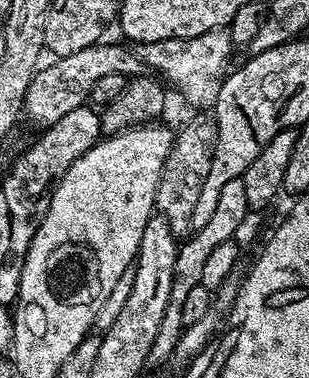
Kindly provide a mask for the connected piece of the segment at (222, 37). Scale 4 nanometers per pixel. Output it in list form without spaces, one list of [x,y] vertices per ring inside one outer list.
[[[218,28],[209,30],[197,38],[188,40],[165,38],[153,44],[155,48],[147,48],[147,52],[143,52],[143,56],[151,60],[147,68],[156,73],[161,72],[159,74],[169,84],[170,82],[175,84],[176,90],[195,107],[195,110],[214,109],[221,77],[228,71],[227,59],[230,58],[231,51],[233,51],[230,31],[227,28]]]

